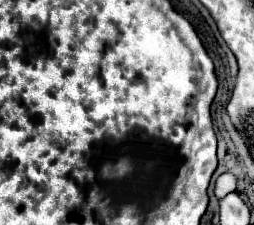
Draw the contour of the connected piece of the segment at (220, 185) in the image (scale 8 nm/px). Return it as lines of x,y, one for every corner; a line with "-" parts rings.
220,174
220,176
216,178
214,194
216,194
216,198
218,198
218,200
220,200
220,198
224,198
226,194
234,192
234,190
236,190
236,178
234,178
232,174

